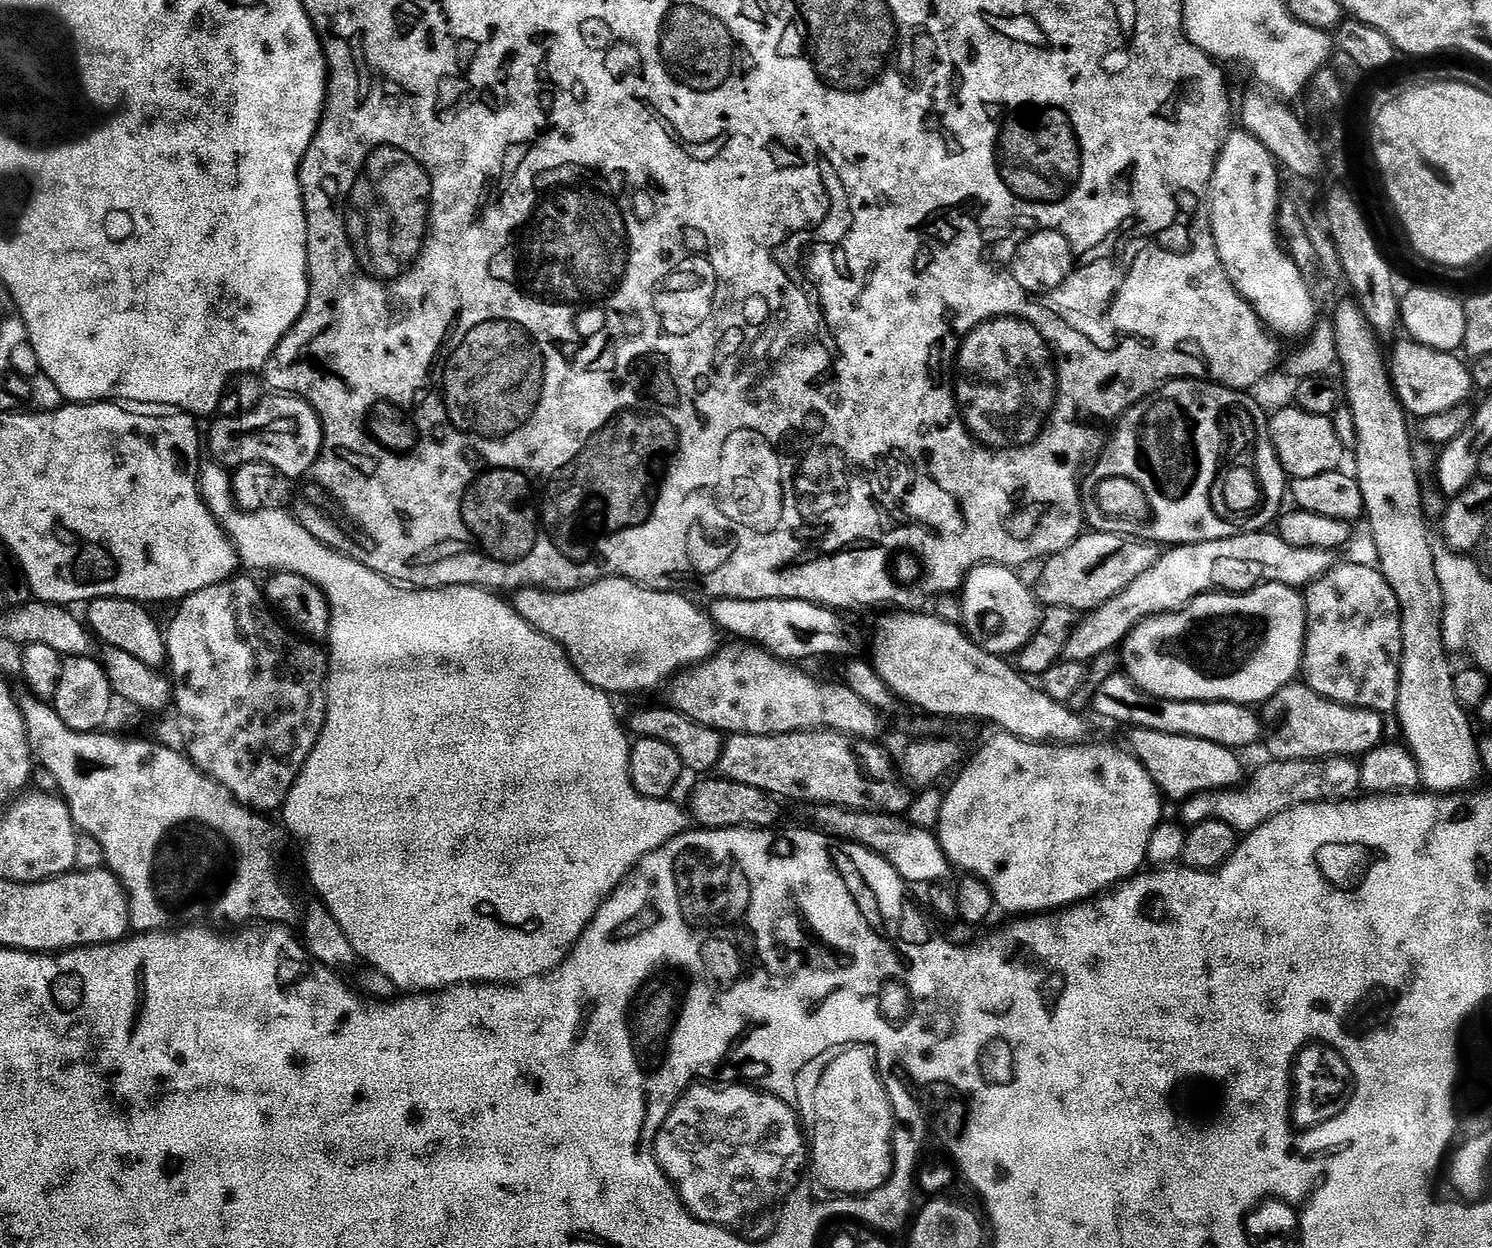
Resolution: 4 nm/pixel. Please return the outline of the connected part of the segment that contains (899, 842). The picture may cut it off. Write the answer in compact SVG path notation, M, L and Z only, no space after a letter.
M824 806L819 809L820 820L825 824L825 829L832 828L831 835L844 842L861 844L863 848L870 849L884 857L890 866L901 878L905 885L912 884L940 884L948 875L954 872L948 863L946 854L942 850L937 833L926 828L913 828L905 824L903 819L892 814L878 812L861 812L847 808L833 808Z

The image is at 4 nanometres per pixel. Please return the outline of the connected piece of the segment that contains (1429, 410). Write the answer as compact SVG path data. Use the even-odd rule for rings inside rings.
M1407 338L1401 340L1392 352L1392 362L1390 358L1390 379L1405 413L1416 418L1437 416L1446 410L1454 410L1459 404L1469 403L1468 395L1474 392L1472 374L1469 365L1459 360L1459 355L1430 350Z

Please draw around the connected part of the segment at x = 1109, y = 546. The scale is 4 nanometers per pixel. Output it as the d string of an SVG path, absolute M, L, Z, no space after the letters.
M1107 530L1090 532L1080 535L1073 544L1066 546L1066 550L1043 561L1040 581L1034 584L1041 605L1066 606L1078 614L1091 614L1098 606L1110 602L1114 594L1122 594L1134 578L1146 574L1160 557L1161 549L1155 543L1134 540L1131 536L1115 536Z

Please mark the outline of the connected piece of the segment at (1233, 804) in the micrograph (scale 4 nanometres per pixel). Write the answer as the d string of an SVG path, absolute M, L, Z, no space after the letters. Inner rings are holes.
M1333 756L1322 760L1272 760L1267 763L1252 777L1247 777L1248 785L1246 780L1241 788L1200 792L1199 795L1183 801L1179 805L1179 819L1188 826L1217 820L1226 822L1226 826L1230 826L1238 834L1247 834L1258 830L1260 824L1265 824L1270 818L1297 808L1299 804L1326 804L1350 800L1361 791L1360 765L1352 758Z

